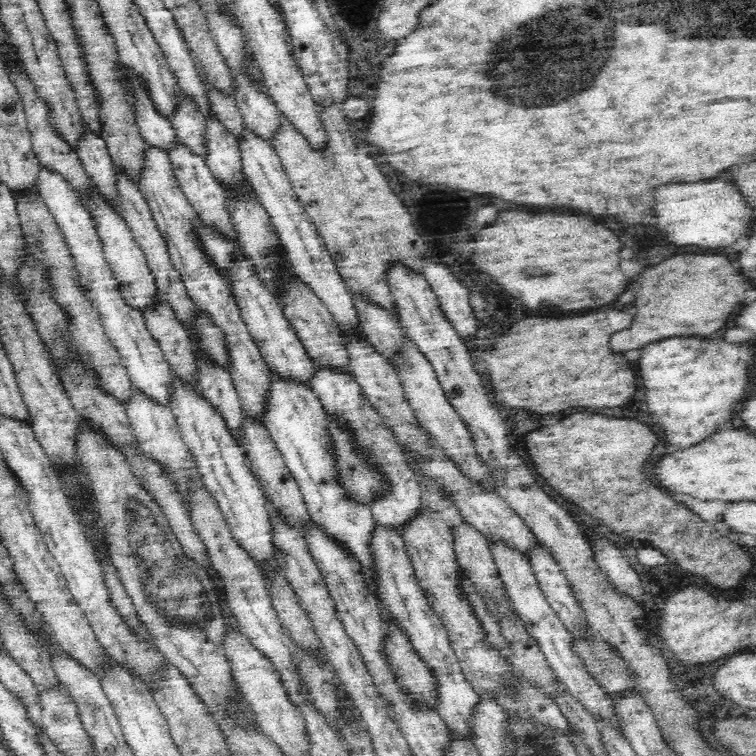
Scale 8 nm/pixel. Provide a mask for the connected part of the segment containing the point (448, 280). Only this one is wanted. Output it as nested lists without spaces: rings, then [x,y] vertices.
[[[433,258],[432,260],[426,266],[425,280],[438,296],[444,315],[452,321],[463,340],[474,337],[479,321],[472,309],[468,290],[455,279],[450,268],[442,263],[435,264]]]

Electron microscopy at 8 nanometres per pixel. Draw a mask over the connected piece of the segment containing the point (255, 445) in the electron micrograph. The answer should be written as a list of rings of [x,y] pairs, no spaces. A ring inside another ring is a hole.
[[[243,409],[241,424],[238,426],[238,432],[236,432],[236,440],[244,449],[248,468],[256,477],[258,486],[262,489],[271,512],[278,513],[282,525],[286,525],[288,529],[292,529],[305,539],[314,522],[312,522],[311,514],[308,512],[308,507],[304,502],[303,494],[296,479],[289,472],[277,444],[272,440],[269,430],[261,421],[261,417],[254,417],[254,415],[246,413]]]

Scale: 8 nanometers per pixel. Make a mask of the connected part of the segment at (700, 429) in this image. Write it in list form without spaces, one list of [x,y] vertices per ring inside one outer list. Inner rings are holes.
[[[670,338],[646,344],[636,360],[636,374],[644,390],[646,408],[652,426],[664,436],[664,442],[676,448],[688,448],[714,432],[716,424],[732,420],[730,412],[748,390],[748,366],[752,366],[754,348],[748,344],[726,344],[720,338],[706,342],[702,338]]]

